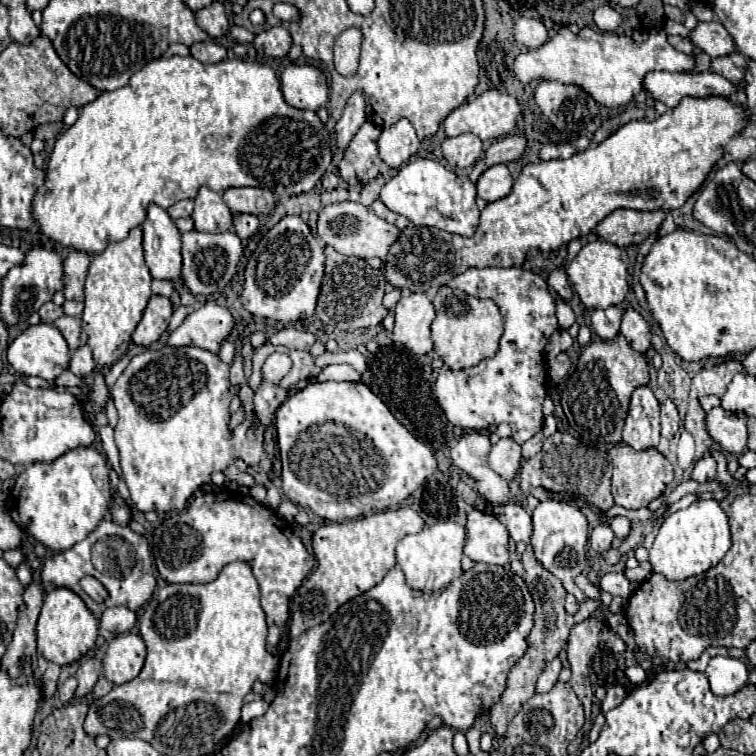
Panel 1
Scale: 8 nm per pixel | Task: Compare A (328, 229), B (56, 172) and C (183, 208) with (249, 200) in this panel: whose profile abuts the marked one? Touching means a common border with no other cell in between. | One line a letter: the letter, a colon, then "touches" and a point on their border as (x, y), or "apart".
A: apart
B: touches (253, 186)
C: apart

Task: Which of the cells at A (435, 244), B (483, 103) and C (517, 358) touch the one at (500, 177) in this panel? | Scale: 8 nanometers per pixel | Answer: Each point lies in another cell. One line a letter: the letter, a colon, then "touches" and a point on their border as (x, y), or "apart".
A: touches (504, 196)
B: apart
C: apart

